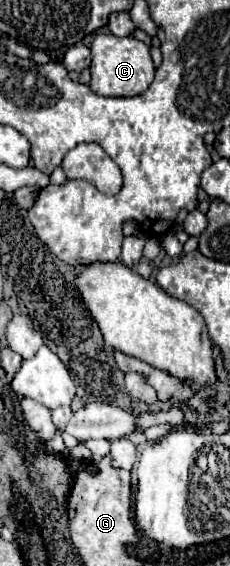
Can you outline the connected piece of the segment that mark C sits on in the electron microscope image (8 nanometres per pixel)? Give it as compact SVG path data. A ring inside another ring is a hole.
M100 33L94 37L90 47L92 63L90 63L90 89L104 97L134 97L148 89L154 79L154 65L150 57L150 49L138 41L136 37L116 37L112 33Z

